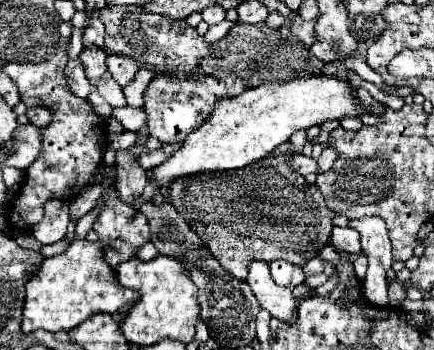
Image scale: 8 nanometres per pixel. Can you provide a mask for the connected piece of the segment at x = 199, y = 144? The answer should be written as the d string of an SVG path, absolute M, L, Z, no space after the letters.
M323 74L289 82L265 82L257 88L249 88L235 98L217 102L209 120L191 132L183 146L173 152L167 162L155 168L155 182L147 184L145 194L135 202L135 210L139 210L141 204L151 202L155 192L163 186L169 186L175 178L197 172L243 168L269 156L279 144L287 142L295 130L309 130L311 126L327 120L341 120L345 116L357 118L367 112L369 108L365 108L359 98L353 98L353 90L347 80L329 78Z

